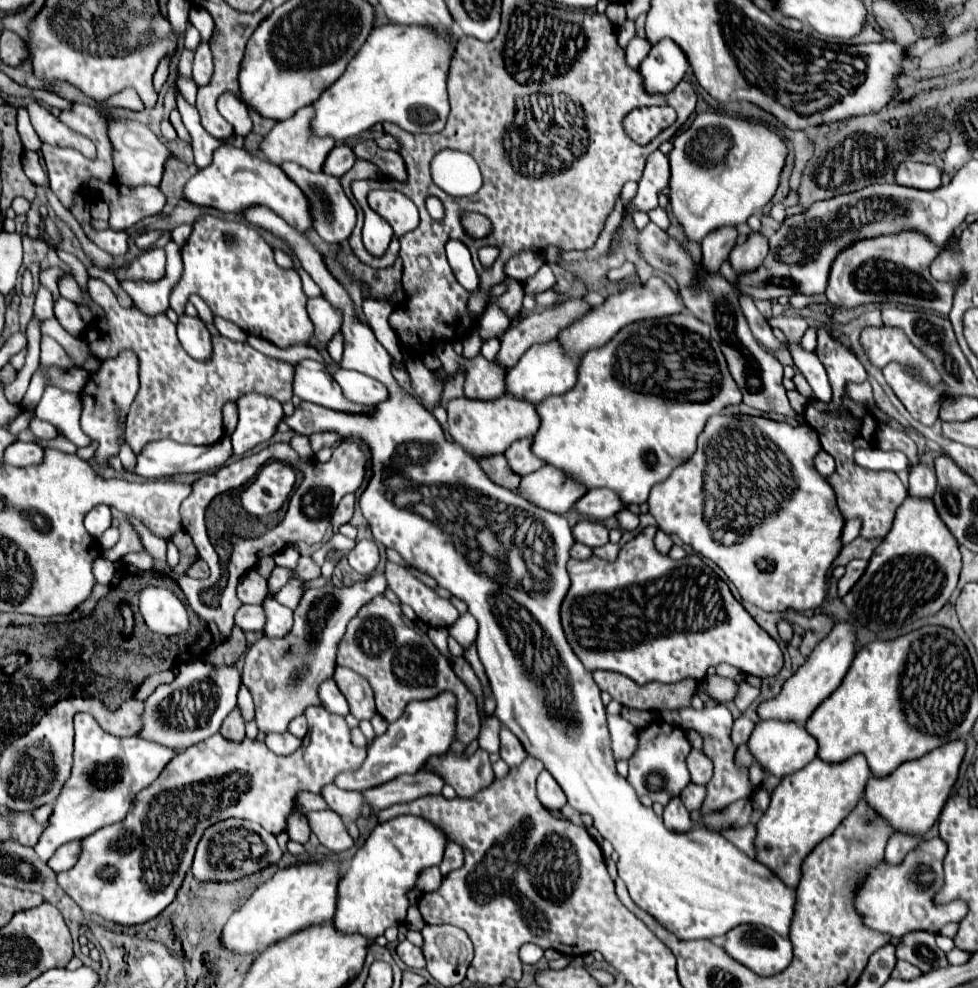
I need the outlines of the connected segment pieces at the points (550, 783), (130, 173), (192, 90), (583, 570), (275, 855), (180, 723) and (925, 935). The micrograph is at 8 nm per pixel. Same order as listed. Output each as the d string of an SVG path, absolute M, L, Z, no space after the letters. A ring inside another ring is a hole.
M548 771L538 777L538 799L546 809L562 809L566 805L566 795Z
M106 117L108 123L108 139L112 143L112 161L114 161L114 175L124 185L160 185L164 175L164 165L168 159L172 159L172 151L156 137L156 133L134 119L114 119Z
M176 75L176 85L178 85L180 93L184 95L184 99L186 99L190 105L194 105L194 103L196 103L196 89L198 89L198 85L196 85L192 79L180 77L180 75Z
M646 527L638 537L634 537L624 547L620 547L618 557L614 561L604 561L604 559L600 559L596 555L592 555L590 559L584 559L584 561L578 561L578 559L568 561L566 571L570 575L570 589L568 589L568 593L566 593L564 601L562 601L560 617L562 617L562 627L564 627L564 633L566 633L566 639L568 639L570 647L572 647L572 651L576 653L576 657L584 663L584 667L588 671L596 671L596 669L616 671L616 673L622 673L622 675L630 677L638 685L644 685L644 683L650 683L650 681L658 681L658 683L678 683L678 681L684 681L684 679L702 681L708 667L716 667L720 663L728 663L732 667L738 667L742 673L754 675L754 677L760 679L774 677L782 669L782 663L784 663L784 657L782 657L782 651L780 651L778 643L748 615L748 611L734 599L728 585L724 581L720 581L716 577L716 573L708 565L702 563L700 557L688 555L688 557L684 557L680 561L674 561L668 555L658 553L656 547L654 547L654 537L657 530L656 527Z
M226 819L218 821L202 835L196 847L192 873L194 877L198 877L198 881L234 881L278 863L280 857L282 851L276 843L276 837L264 827L246 819Z
M202 661L182 663L176 679L170 685L160 685L146 699L146 713L144 713L146 721L138 735L150 737L150 741L158 741L160 745L174 747L178 751L184 751L190 745L196 745L202 739L212 737L214 733L218 733L226 715L236 707L236 695L238 695L240 683L242 679L236 665L208 665ZM188 695L192 695L196 701L200 697L200 705L196 713L186 707Z
M910 931L896 945L896 959L916 965L920 971L932 971L948 967L946 953L934 943L934 935L928 931Z

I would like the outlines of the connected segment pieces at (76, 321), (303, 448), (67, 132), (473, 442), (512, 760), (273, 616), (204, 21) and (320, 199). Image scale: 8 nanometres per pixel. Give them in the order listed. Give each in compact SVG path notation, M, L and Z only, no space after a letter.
M60 297L58 303L54 305L54 317L58 319L58 323L68 333L75 337L80 337L86 329L86 324L82 321L80 313L78 313L78 307L72 301L64 299L64 297Z
M294 435L288 443L302 459L312 459L314 457L314 451L310 447L310 439L306 435Z
M30 103L26 109L34 131L44 143L56 147L72 147L89 159L96 158L96 147L92 141L69 129L62 121L58 121L58 117L44 111L40 103Z
M504 393L492 401L474 401L460 397L448 403L448 429L454 441L460 443L466 453L478 457L478 453L504 453L514 441L536 435L540 429L540 417L534 405L524 399L520 401L512 393Z
M504 725L500 727L500 757L508 763L508 767L516 767L526 759L526 751L522 749L522 743Z
M266 599L262 605L268 617L264 633L270 637L284 637L292 629L292 611L274 599Z
M190 9L190 25L194 25L200 31L202 43L206 43L212 37L212 29L214 29L214 21L210 17L210 13L206 13L204 9Z
M282 163L280 169L286 173L286 177L300 187L300 191L306 195L308 203L310 203L310 217L312 217L312 229L326 241L326 243L344 243L354 225L356 225L356 209L350 203L350 199L344 195L342 187L338 185L336 177L330 177L326 173L310 173L308 169L302 169L300 165L294 163Z

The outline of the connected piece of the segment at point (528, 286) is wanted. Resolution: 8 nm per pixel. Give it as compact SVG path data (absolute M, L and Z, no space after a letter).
M542 265L542 269L530 277L526 283L522 283L524 287L524 295L536 295L536 293L542 293L542 291L548 291L552 289L556 283L554 279L554 273L548 265Z

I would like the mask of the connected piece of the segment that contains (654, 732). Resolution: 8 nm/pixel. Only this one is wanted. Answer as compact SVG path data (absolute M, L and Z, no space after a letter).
M652 723L648 729L640 731L638 753L628 763L628 783L638 795L648 795L654 803L666 805L672 797L678 797L690 783L690 775L686 769L686 755L690 753L690 749L692 747L682 731L670 731L670 723Z

